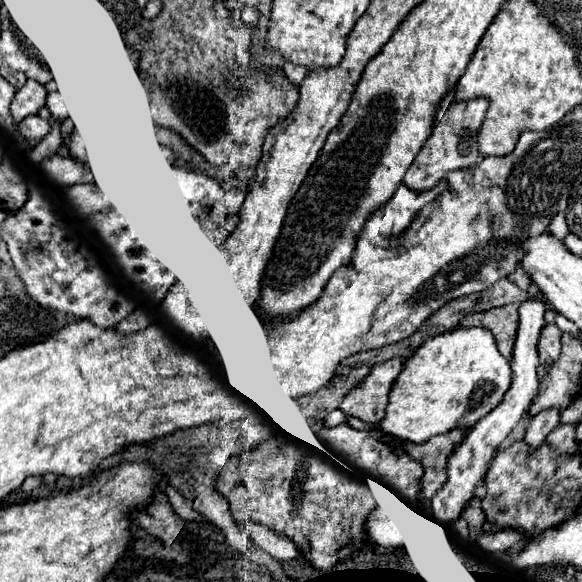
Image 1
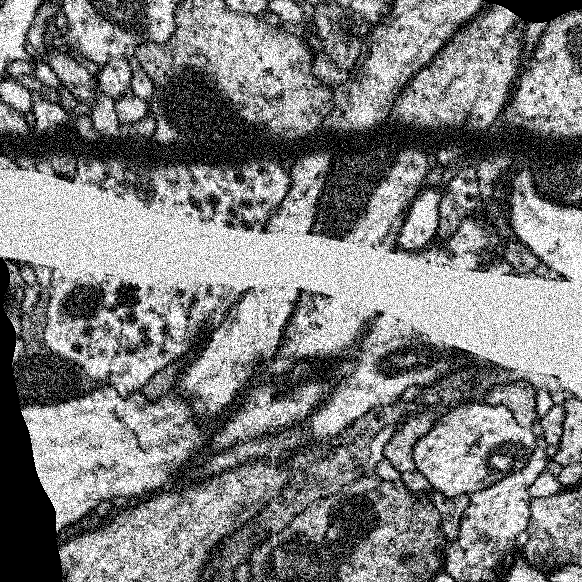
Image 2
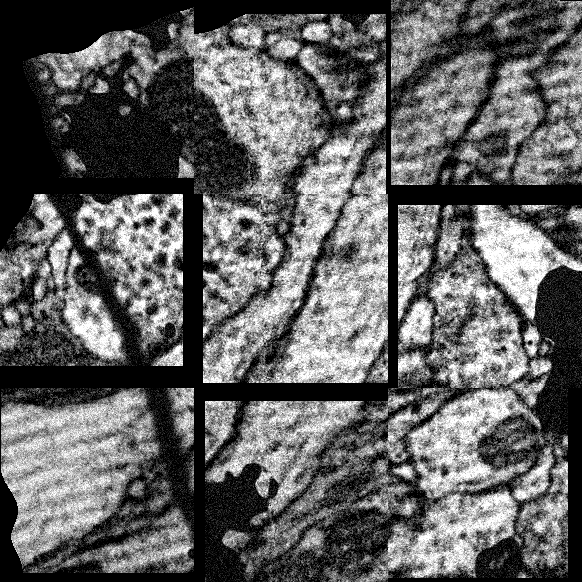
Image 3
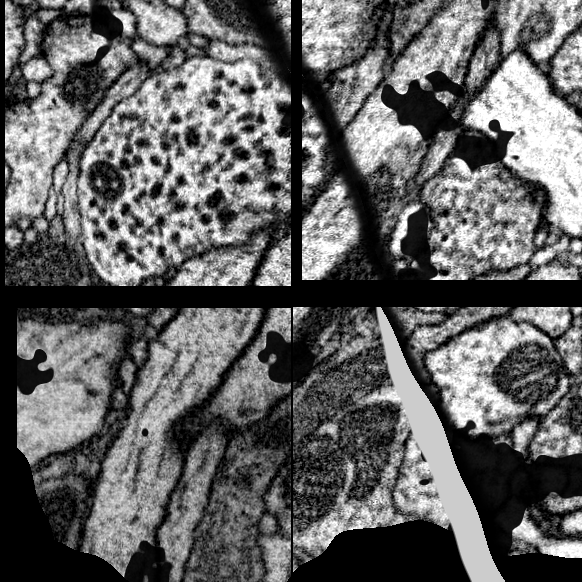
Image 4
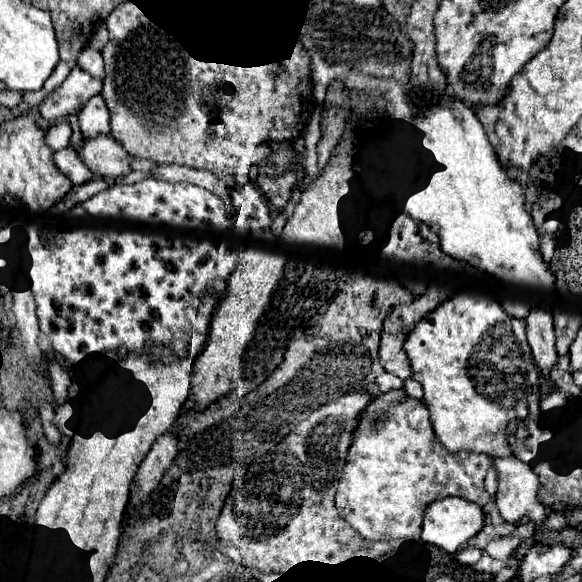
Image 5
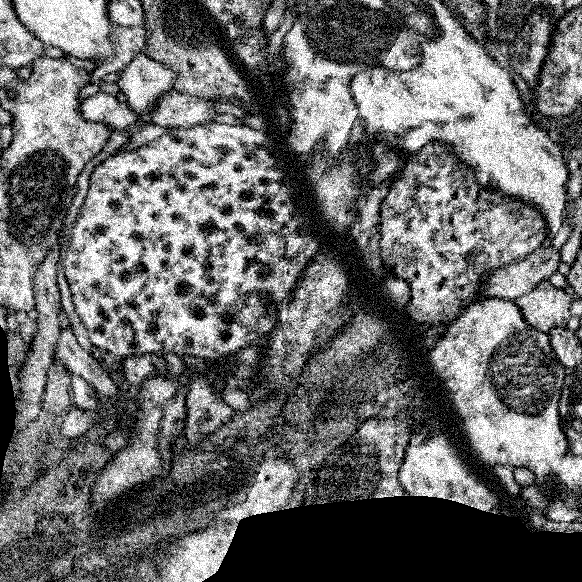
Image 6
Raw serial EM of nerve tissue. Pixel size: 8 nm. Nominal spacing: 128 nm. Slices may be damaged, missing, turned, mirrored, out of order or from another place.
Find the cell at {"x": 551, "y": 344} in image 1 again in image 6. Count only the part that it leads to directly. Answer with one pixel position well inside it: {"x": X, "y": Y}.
{"x": 571, "y": 352}

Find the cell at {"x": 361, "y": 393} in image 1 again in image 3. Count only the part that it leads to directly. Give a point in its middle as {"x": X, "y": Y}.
{"x": 392, "y": 433}

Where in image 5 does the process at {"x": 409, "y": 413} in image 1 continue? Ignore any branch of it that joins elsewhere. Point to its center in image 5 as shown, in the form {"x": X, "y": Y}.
{"x": 475, "y": 374}

